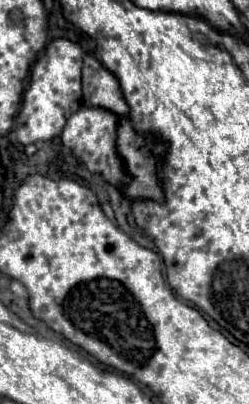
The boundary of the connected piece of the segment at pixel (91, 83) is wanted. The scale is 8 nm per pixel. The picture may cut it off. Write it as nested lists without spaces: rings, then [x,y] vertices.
[[[94,56],[84,58],[82,92],[84,92],[84,106],[106,108],[118,118],[124,118],[130,112],[120,92],[116,76],[110,74],[106,68],[102,68],[102,64]]]

